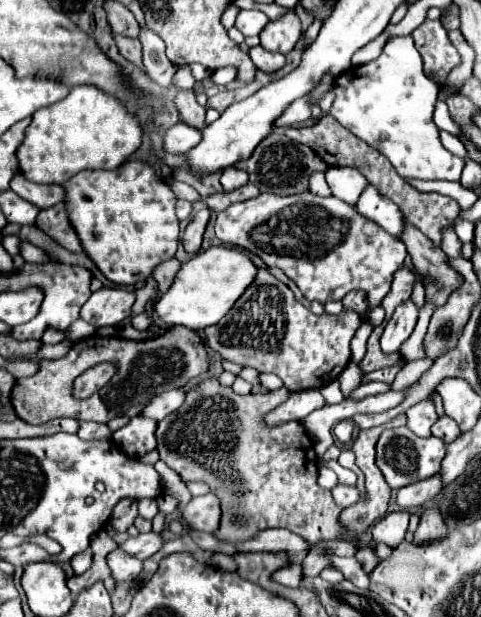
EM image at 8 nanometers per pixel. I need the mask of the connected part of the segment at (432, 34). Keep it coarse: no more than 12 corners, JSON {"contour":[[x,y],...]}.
{"contour":[[438,19],[410,35],[424,59],[424,73],[440,89],[460,55]]}

